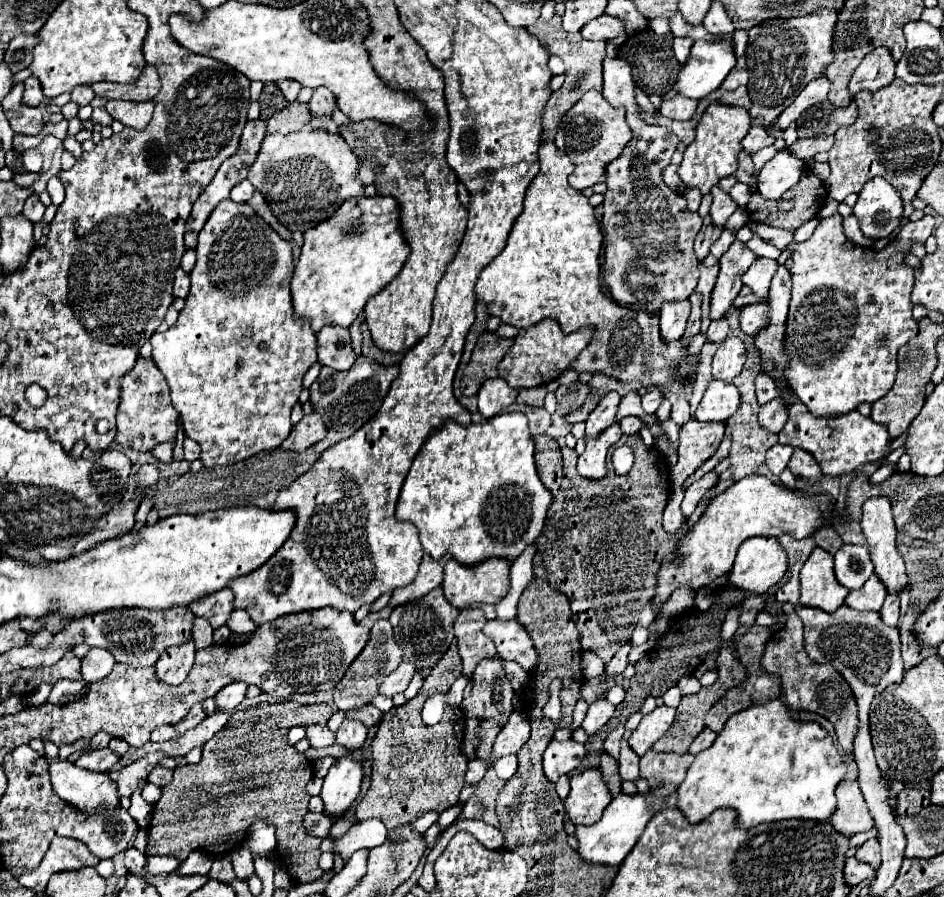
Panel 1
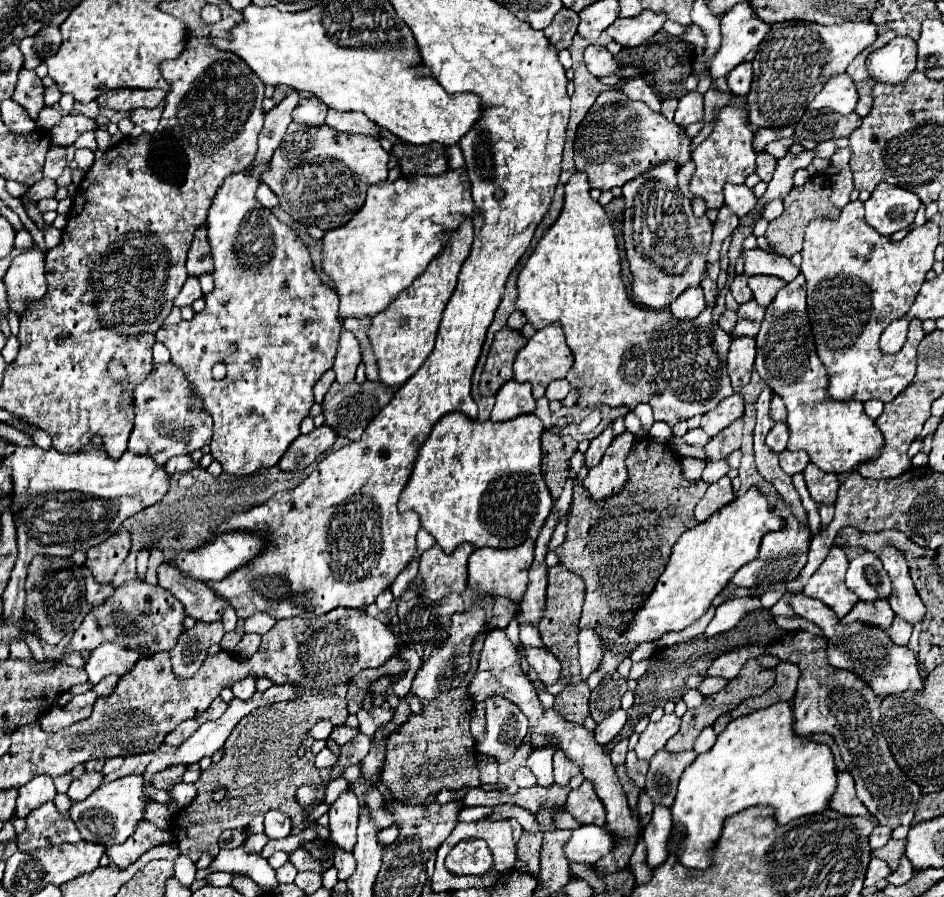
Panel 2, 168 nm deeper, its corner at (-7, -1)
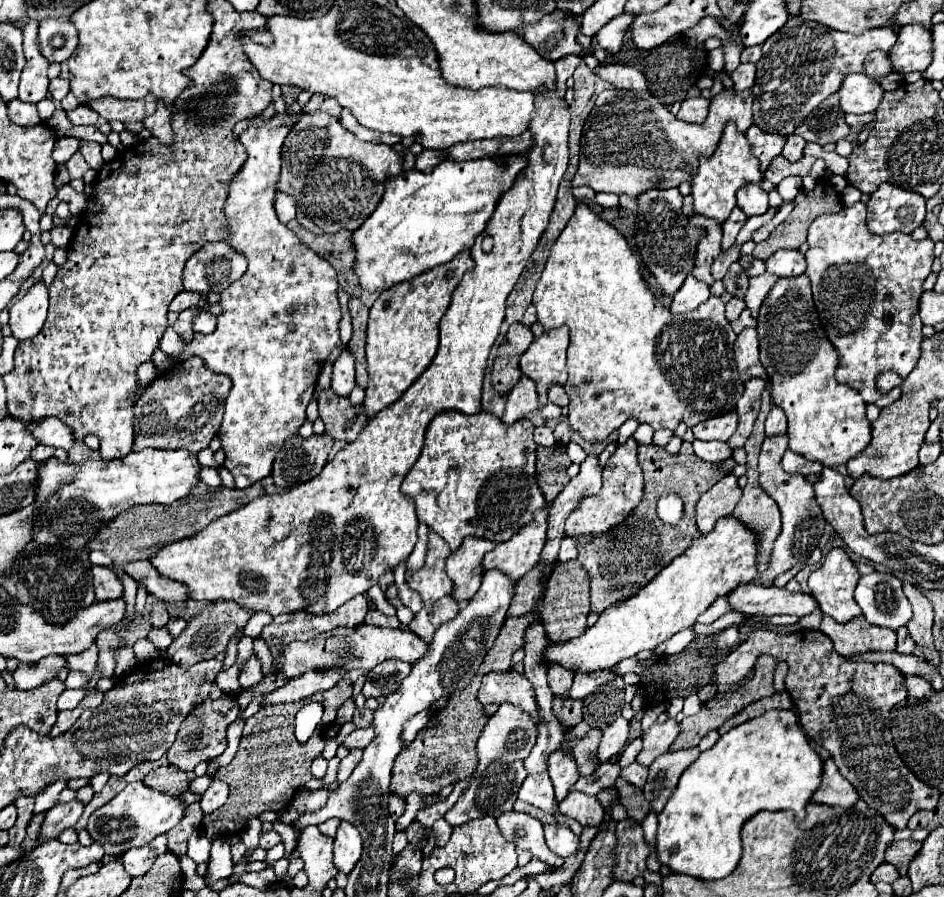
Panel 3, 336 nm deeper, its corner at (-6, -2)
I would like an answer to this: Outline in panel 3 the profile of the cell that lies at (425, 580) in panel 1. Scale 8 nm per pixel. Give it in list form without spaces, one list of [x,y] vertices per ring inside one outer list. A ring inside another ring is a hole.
[[[466,537],[466,541],[460,545],[458,551],[454,551],[446,561],[446,571],[450,579],[454,581],[452,597],[456,601],[472,599],[476,591],[482,585],[482,559],[488,551],[496,547],[494,541],[478,539],[478,537]]]

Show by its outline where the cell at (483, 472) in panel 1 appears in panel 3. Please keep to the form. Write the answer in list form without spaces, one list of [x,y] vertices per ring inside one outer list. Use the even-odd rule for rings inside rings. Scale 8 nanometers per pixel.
[[[460,411],[438,413],[428,429],[424,449],[404,477],[402,493],[414,499],[418,519],[434,529],[450,549],[458,549],[466,537],[482,537],[496,543],[508,541],[518,529],[532,521],[534,511],[546,507],[542,491],[536,485],[536,443],[532,439],[534,425],[528,419],[504,425],[496,415],[480,411],[476,415],[464,415]]]

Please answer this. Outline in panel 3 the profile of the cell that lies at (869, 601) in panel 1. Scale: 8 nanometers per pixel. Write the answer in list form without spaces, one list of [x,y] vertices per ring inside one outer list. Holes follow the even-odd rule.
[[[860,615],[846,625],[836,623],[832,617],[824,617],[820,631],[834,641],[834,649],[848,655],[862,655],[870,651],[896,651],[896,633],[890,629],[874,629],[866,625],[866,619]]]

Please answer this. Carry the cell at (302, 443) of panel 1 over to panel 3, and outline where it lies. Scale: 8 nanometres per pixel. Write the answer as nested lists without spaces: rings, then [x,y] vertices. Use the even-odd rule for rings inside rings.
[[[328,433],[312,435],[308,439],[292,435],[276,453],[270,473],[274,485],[280,489],[290,489],[310,481],[328,463],[330,449],[332,437]]]

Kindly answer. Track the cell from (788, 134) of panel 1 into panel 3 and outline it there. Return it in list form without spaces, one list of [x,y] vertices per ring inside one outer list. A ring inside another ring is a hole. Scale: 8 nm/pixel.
[[[752,125],[746,131],[746,137],[750,139],[752,151],[760,162],[760,171],[764,173],[772,159],[781,155],[786,138],[781,135],[770,134],[762,131],[756,125]]]

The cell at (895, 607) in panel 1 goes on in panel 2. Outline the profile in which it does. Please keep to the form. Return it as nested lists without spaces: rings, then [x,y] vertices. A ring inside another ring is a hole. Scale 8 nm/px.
[[[895,616],[893,624],[889,628],[889,636],[895,644],[907,644],[909,636],[911,636],[911,630],[913,630],[913,626],[907,620],[903,620],[901,616]]]

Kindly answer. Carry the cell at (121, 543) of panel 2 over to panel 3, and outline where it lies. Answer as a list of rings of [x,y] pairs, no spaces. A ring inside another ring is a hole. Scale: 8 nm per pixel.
[[[92,567],[94,573],[94,589],[96,589],[96,599],[106,601],[106,599],[118,599],[122,597],[122,581],[116,577],[116,573],[108,567]]]

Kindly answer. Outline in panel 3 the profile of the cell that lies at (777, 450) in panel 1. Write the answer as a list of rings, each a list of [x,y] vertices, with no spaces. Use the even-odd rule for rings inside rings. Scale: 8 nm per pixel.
[[[786,451],[784,459],[782,459],[782,467],[786,473],[802,473],[802,475],[812,475],[812,473],[822,473],[822,463],[818,461],[808,461],[802,455],[794,453],[794,451]]]

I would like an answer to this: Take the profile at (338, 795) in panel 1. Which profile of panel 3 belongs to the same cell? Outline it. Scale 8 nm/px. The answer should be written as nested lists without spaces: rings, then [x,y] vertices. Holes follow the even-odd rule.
[[[346,821],[340,825],[334,837],[334,865],[342,873],[350,873],[362,855],[362,837]]]

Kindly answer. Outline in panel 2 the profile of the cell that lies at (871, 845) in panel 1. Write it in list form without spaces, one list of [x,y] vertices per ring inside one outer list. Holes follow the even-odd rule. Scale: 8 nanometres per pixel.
[[[891,838],[883,848],[873,850],[873,856],[885,860],[889,864],[889,868],[895,870],[897,864],[899,864],[899,858],[903,856],[903,852],[905,852],[905,840],[893,840]]]

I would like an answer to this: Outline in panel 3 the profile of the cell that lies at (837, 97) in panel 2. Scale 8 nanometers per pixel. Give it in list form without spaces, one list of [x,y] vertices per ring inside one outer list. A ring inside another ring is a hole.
[[[856,73],[846,77],[842,83],[840,93],[840,105],[846,113],[872,113],[876,115],[876,109],[884,97],[884,89],[878,81],[864,73]]]

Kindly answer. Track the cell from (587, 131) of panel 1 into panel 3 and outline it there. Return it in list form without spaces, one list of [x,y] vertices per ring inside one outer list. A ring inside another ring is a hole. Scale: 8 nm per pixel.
[[[608,89],[602,91],[596,99],[596,105],[586,119],[584,131],[582,131],[582,141],[580,141],[580,165],[578,171],[572,179],[572,187],[586,185],[594,189],[596,193],[606,191],[606,193],[616,193],[616,195],[634,195],[638,197],[644,191],[650,189],[672,189],[678,187],[684,181],[692,181],[696,177],[698,169],[698,159],[710,157],[716,151],[716,145],[722,137],[722,131],[728,121],[734,121],[736,127],[746,133],[752,125],[752,91],[746,89],[742,93],[738,91],[724,91],[718,93],[712,99],[710,105],[710,115],[702,125],[696,123],[684,123],[676,119],[650,91],[624,91],[624,89]]]

